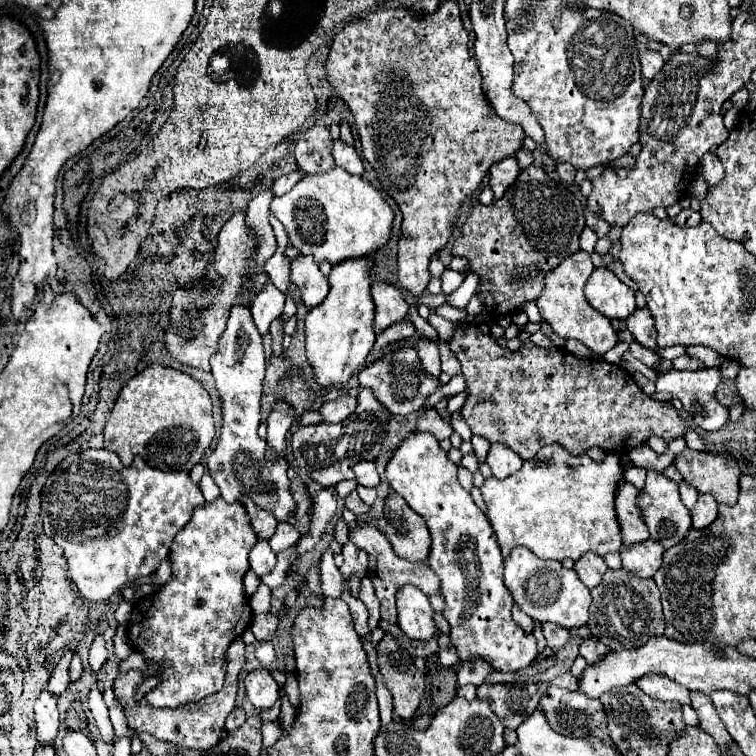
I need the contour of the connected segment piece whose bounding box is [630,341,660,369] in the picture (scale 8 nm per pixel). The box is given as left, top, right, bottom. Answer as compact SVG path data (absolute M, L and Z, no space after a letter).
M630 343L630 353L636 357L636 359L640 359L644 365L648 365L648 367L656 367L658 365L658 361L660 361L660 357L652 351L652 349L646 349L646 347L640 347L640 343Z

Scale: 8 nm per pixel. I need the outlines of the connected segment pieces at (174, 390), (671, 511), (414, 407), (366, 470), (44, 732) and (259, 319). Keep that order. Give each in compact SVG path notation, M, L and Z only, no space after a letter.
M158 363L126 383L110 413L108 427L104 427L104 447L118 453L124 467L140 455L160 471L190 471L202 461L212 439L214 419L208 391L190 375Z
M648 471L646 477L646 485L640 491L640 513L642 519L650 531L650 539L658 541L660 545L664 545L666 549L674 547L676 543L682 541L682 537L686 535L686 531L692 527L692 519L690 519L690 511L686 509L686 505L682 503L680 495L678 495L678 483L664 477L662 473L656 471Z
M400 347L376 359L358 373L358 381L362 387L372 389L376 399L380 399L380 403L384 403L384 407L388 407L388 411L394 415L408 415L412 411L422 411L428 395L432 395L438 387L442 387L440 379L426 375L414 347Z
M364 459L364 463L356 463L354 473L356 473L356 481L364 487L376 487L380 483L380 475L376 471L374 461Z
M44 689L40 693L40 697L36 699L36 725L38 725L38 741L52 745L54 737L58 733L58 699L56 695L52 695L48 689Z
M268 283L258 293L258 297L252 301L250 311L252 311L252 319L254 319L254 325L260 335L266 335L272 319L280 317L282 309L284 309L284 299L286 299L286 295L282 291L278 291L272 283Z

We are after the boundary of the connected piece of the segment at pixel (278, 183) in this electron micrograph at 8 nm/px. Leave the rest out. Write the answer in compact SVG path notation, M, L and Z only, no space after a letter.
M296 169L294 173L290 173L290 175L278 177L278 179L274 181L274 185L272 185L274 195L284 195L284 193L288 193L302 177L304 177L304 171L298 171L298 169Z

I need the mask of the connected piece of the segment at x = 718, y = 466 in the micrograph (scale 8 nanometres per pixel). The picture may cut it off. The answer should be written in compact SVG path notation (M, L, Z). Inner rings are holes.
M684 449L672 465L700 493L710 493L716 501L726 505L736 503L742 471L734 459L708 451Z

